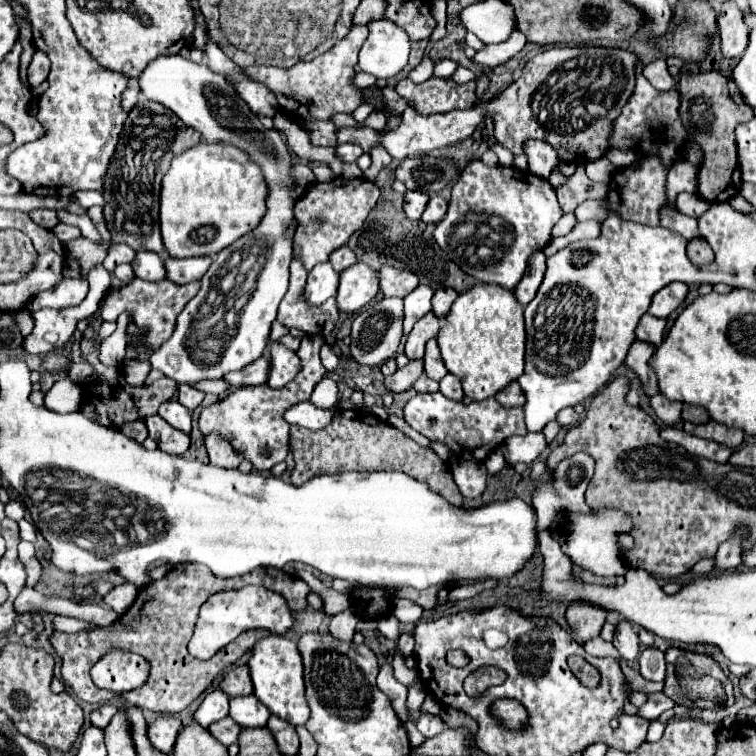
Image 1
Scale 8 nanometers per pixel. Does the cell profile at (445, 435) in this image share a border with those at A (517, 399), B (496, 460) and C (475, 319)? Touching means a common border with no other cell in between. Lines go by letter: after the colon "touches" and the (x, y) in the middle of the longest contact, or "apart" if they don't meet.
A: touches (504, 406)
B: touches (490, 452)
C: touches (483, 399)

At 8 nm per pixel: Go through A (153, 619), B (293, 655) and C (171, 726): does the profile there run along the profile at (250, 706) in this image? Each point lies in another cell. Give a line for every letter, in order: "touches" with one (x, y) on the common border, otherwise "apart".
A: apart
B: touches (262, 703)
C: apart

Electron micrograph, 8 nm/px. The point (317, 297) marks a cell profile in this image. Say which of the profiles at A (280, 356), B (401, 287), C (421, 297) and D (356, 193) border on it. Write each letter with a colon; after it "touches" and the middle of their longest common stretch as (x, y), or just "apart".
A: apart
B: apart
C: apart
D: touches (318, 263)

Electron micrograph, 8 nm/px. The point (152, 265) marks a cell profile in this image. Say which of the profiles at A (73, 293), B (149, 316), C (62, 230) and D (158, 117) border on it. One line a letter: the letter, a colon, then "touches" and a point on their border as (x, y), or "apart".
A: apart
B: touches (148, 280)
C: apart
D: touches (150, 251)

